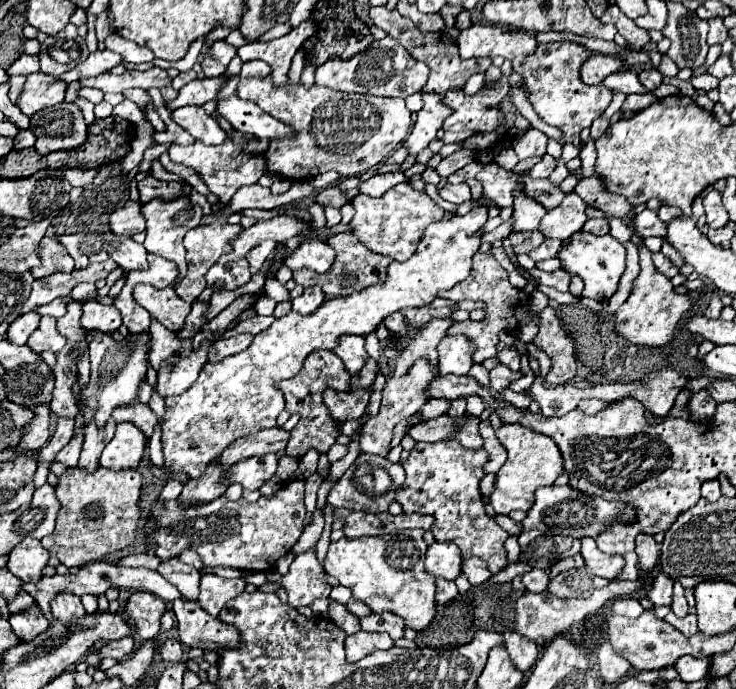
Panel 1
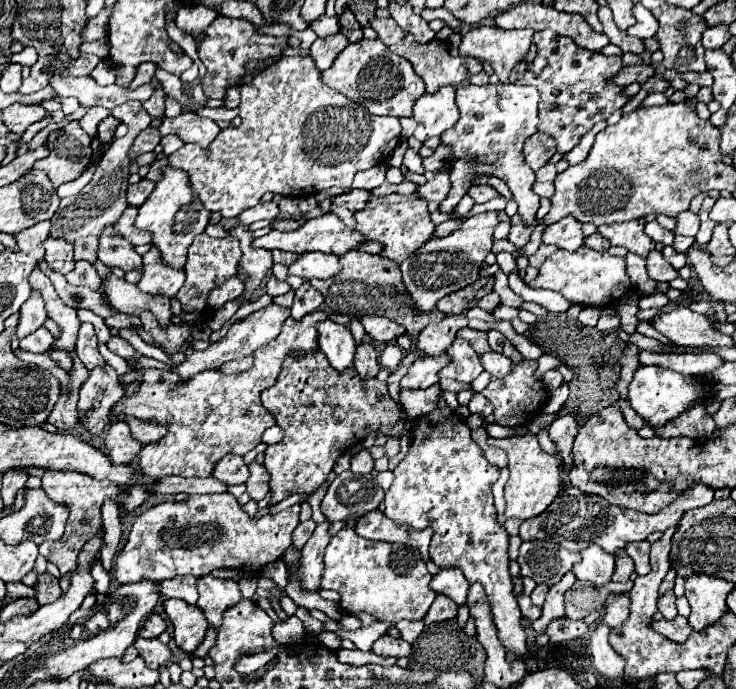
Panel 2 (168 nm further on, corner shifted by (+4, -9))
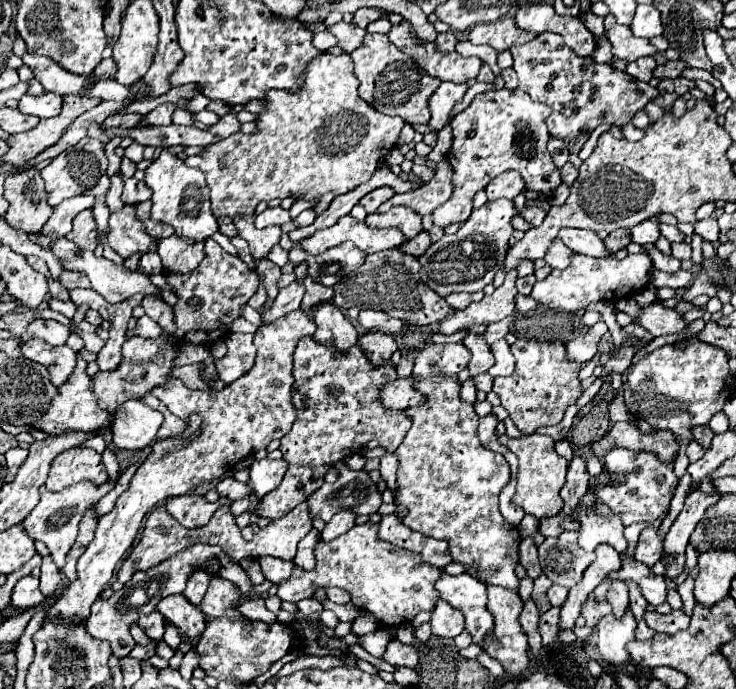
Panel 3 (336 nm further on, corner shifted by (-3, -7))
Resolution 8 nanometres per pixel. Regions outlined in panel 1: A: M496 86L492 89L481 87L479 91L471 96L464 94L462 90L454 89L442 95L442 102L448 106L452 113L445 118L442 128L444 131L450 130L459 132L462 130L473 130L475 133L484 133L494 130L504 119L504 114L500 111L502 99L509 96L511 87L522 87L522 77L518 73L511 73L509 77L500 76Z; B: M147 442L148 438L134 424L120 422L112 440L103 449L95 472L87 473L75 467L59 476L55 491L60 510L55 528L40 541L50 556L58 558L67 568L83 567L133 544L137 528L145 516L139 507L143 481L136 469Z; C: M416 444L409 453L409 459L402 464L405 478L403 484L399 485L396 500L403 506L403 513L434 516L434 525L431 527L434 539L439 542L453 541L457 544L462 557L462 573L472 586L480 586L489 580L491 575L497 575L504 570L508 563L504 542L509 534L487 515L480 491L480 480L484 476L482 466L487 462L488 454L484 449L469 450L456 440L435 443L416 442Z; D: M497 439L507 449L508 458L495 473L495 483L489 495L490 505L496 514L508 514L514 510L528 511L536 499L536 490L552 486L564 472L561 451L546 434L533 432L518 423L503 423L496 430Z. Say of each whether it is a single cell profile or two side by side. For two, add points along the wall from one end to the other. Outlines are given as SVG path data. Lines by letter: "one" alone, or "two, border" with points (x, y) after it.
A: one
B: two, border (100, 466), (114, 471), (135, 469)
C: two, border (462, 559), (470, 555), (477, 555), (484, 561), (492, 574)
D: one

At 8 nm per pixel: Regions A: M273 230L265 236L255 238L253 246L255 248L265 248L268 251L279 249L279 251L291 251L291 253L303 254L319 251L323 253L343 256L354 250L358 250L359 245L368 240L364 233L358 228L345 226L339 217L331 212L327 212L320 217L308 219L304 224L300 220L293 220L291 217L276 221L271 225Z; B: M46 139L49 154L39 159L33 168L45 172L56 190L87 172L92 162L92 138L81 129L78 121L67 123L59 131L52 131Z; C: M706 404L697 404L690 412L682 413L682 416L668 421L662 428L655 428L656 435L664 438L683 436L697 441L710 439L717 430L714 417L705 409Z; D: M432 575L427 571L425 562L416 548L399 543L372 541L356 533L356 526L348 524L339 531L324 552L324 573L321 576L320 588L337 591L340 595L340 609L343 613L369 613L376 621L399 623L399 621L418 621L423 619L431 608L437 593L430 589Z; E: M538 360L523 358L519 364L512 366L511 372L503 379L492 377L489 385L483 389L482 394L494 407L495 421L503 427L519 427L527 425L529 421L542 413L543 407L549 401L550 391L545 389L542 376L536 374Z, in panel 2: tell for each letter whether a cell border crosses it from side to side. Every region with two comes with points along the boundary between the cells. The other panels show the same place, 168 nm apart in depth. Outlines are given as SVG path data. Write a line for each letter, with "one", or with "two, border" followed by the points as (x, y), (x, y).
A: two, border (302, 224), (295, 230), (285, 232), (273, 229)
B: one
C: one
D: one
E: one

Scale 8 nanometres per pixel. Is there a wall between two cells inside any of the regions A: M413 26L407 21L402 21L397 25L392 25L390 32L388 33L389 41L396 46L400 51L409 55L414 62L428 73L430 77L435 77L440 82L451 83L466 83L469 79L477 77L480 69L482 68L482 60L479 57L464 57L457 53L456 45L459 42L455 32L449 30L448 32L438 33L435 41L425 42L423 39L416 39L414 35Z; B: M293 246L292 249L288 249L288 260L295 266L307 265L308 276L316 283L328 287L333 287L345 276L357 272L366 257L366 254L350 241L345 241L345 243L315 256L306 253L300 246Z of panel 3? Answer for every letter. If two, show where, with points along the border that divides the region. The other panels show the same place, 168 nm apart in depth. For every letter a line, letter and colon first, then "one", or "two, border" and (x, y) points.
A: one
B: one

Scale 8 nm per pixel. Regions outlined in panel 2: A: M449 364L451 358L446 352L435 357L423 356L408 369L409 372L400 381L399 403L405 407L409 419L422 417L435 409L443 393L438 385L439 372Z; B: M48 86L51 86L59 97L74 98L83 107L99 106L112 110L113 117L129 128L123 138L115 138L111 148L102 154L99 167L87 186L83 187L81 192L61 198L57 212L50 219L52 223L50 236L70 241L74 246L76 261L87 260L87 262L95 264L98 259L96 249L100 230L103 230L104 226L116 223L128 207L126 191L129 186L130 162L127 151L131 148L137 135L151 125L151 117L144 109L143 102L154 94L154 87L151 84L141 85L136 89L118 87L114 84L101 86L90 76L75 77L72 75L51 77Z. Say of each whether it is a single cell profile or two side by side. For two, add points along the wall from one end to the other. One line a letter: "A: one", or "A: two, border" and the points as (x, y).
A: two, border (437, 384), (425, 388), (401, 388)
B: two, border (142, 102), (132, 99), (111, 109)

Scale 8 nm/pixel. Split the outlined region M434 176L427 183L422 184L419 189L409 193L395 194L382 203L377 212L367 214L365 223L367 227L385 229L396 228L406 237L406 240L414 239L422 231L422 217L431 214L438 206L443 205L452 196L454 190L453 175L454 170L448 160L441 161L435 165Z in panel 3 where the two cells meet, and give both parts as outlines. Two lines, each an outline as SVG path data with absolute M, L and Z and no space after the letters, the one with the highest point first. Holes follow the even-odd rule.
M448 160L441 161L435 166L434 176L427 183L409 193L393 195L382 203L377 213L385 213L394 206L407 206L424 216L446 203L454 190L454 170Z
M394 206L385 213L367 214L365 223L367 227L377 229L396 228L405 235L406 240L410 240L422 231L422 217L410 207Z

